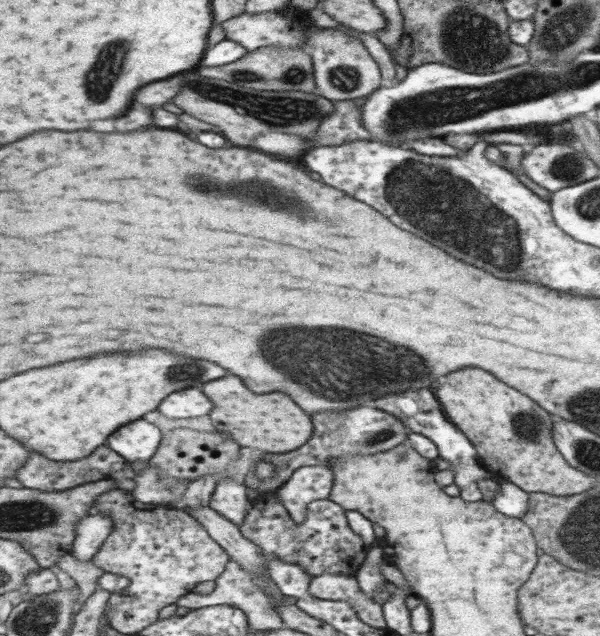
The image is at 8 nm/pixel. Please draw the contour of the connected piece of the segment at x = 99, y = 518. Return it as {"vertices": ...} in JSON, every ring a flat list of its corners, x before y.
{"vertices":[[93,512,79,523,73,554,80,561,92,561,103,541,114,531,114,522,105,513]]}

